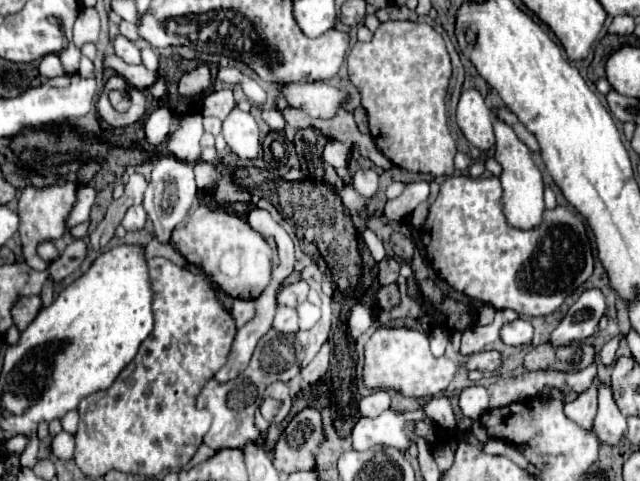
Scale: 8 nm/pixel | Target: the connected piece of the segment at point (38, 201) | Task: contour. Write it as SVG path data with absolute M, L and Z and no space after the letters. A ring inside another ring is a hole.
M66 182L62 186L52 184L46 188L36 188L36 186L26 186L20 194L18 200L18 214L20 214L20 238L22 238L22 252L24 258L28 262L28 266L32 266L34 270L46 270L48 264L36 254L38 244L42 242L52 242L62 238L68 228L66 228L66 220L76 204L78 198L78 182Z

